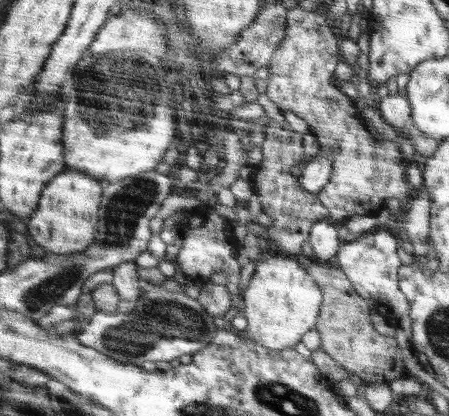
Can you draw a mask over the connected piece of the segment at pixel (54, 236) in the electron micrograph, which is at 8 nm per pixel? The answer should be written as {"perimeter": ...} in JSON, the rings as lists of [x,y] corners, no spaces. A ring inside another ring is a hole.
{"perimeter":[[[65,169],[43,188],[39,208],[27,222],[31,239],[50,254],[64,255],[87,250],[99,232],[100,198],[103,194],[98,180],[77,170]]]}

